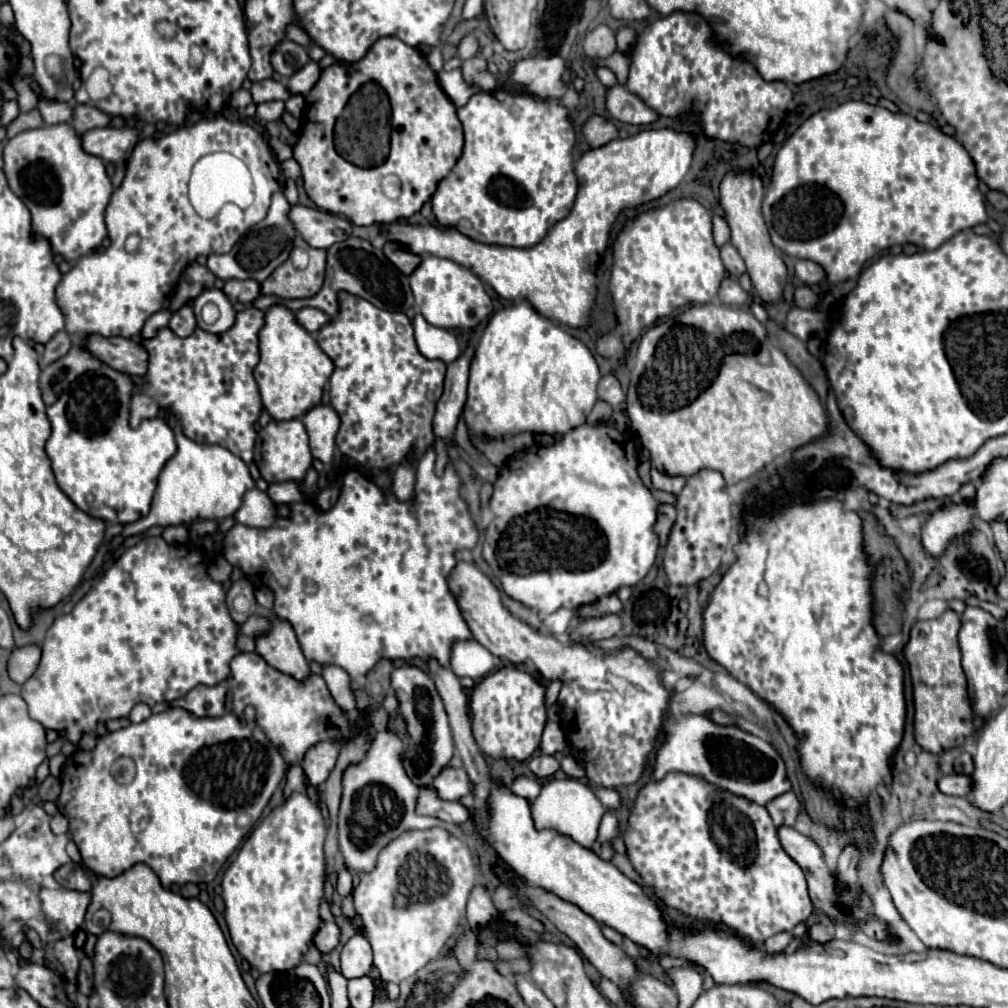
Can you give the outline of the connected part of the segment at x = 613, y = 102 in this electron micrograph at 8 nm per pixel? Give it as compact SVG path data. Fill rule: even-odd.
M621 84L607 92L607 110L615 120L635 126L647 126L659 118L655 110L651 110L639 96L627 92Z

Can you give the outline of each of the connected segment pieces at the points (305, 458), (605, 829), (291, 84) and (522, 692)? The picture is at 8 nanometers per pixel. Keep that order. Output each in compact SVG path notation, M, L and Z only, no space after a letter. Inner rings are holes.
M299 418L281 420L277 424L267 424L261 428L255 444L255 464L261 472L261 478L269 484L287 482L287 480L303 480L305 472L311 468L313 456L309 448L309 438L303 422Z
M606 812L602 818L601 824L598 830L598 838L595 844L591 847L594 852L598 851L598 847L604 842L610 841L615 837L622 837L622 833L619 830L618 820L612 813Z
M309 60L307 66L303 66L303 70L295 72L289 80L287 80L287 88L291 90L291 94L307 94L307 90L311 90L311 86L315 86L315 82L319 80L321 68L315 60Z
M505 666L489 674L483 682L473 688L471 694L471 728L473 736L485 756L491 758L529 758L541 742L541 732L547 720L543 706L545 688L539 682L513 666Z

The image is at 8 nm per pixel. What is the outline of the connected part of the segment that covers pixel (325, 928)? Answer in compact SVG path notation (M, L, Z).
M323 922L313 938L313 944L321 954L335 950L339 946L339 926L335 922Z

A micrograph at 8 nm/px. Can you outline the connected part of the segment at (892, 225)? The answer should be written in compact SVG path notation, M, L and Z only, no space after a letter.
M849 100L837 108L829 108L829 110L821 110L813 116L809 116L787 140L785 144L781 146L781 150L777 152L775 163L771 174L771 184L765 192L765 200L763 200L763 218L765 218L765 224L769 228L769 234L771 234L771 240L773 244L783 250L785 254L789 256L795 256L795 258L807 258L807 260L813 260L817 262L819 266L823 266L827 278L825 282L821 284L821 288L825 292L829 292L833 286L845 282L845 280L855 280L863 268L863 264L873 258L875 254L879 254L881 250L885 248L891 248L893 244L907 244L907 242L913 242L915 246L923 246L925 250L935 250L939 248L943 242L947 242L949 238L953 238L957 232L961 230L969 230L973 228L975 224L979 222L986 222L986 225L990 228L992 233L999 235L1002 231L1001 226L996 221L987 216L987 210L985 210L985 204L983 204L983 194L977 190L977 184L979 184L979 178L975 174L975 164L971 160L971 156L967 154L967 150L963 150L963 146L943 134L941 130L937 130L935 126L931 124L925 124L925 122L919 122L915 120L913 116L909 114L903 114L903 112L889 112L887 108L883 106L871 106L867 102L855 102L855 100Z

